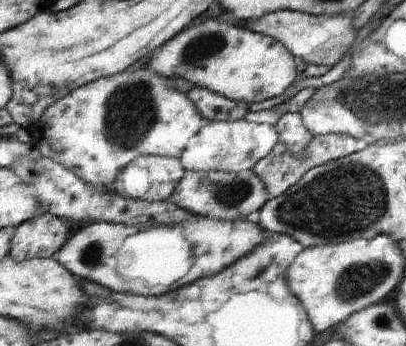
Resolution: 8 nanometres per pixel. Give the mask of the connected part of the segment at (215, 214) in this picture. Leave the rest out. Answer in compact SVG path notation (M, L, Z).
M185 170L183 179L179 181L179 185L175 187L175 191L171 193L171 197L167 201L175 203L177 207L201 218L239 220L239 217L245 219L249 213L259 211L270 200L269 198L263 181L255 175L253 170L243 170L239 173Z

